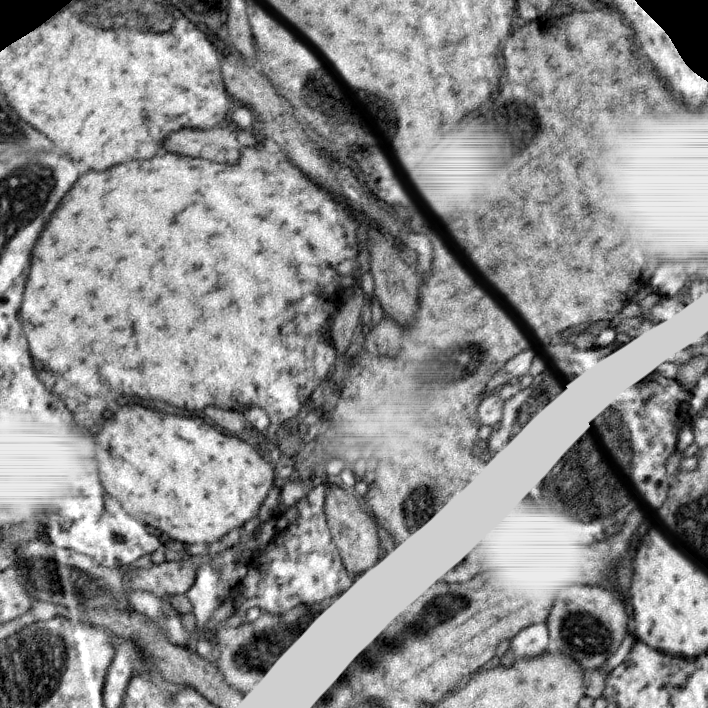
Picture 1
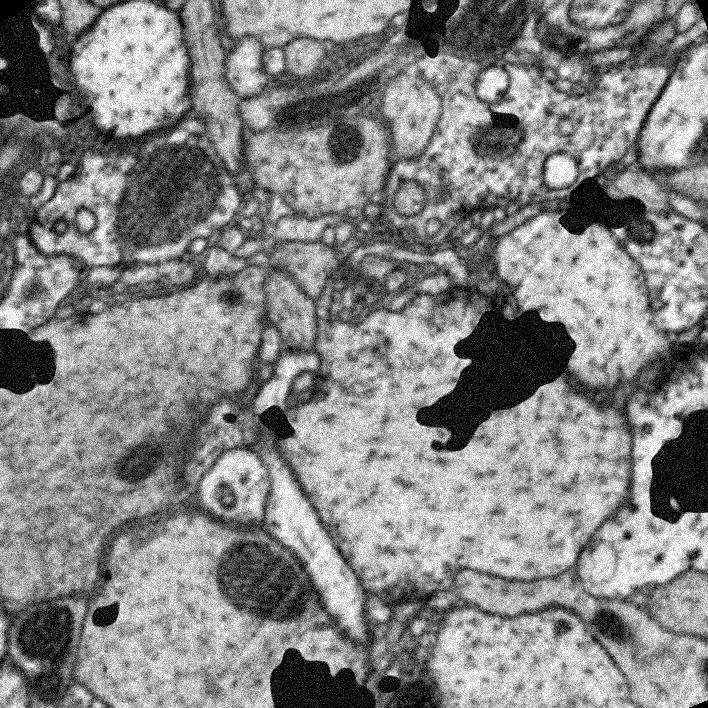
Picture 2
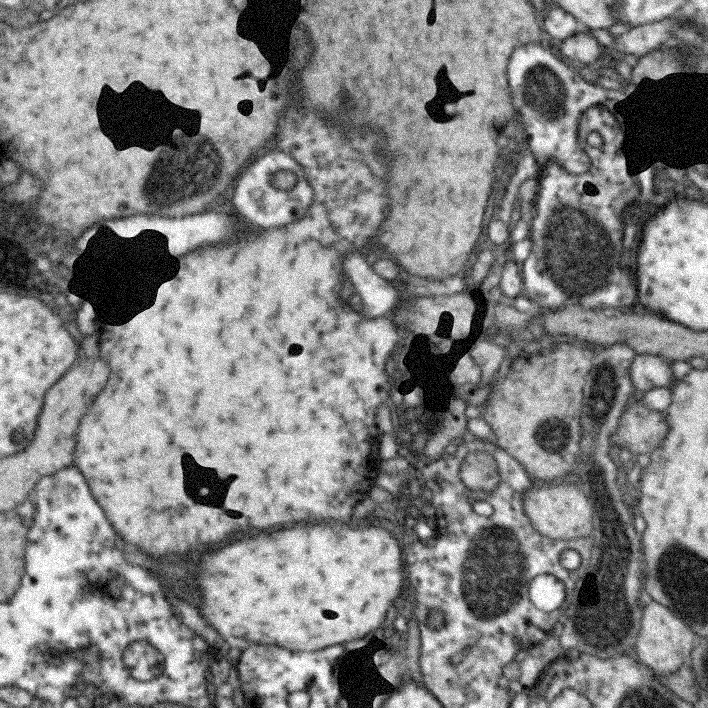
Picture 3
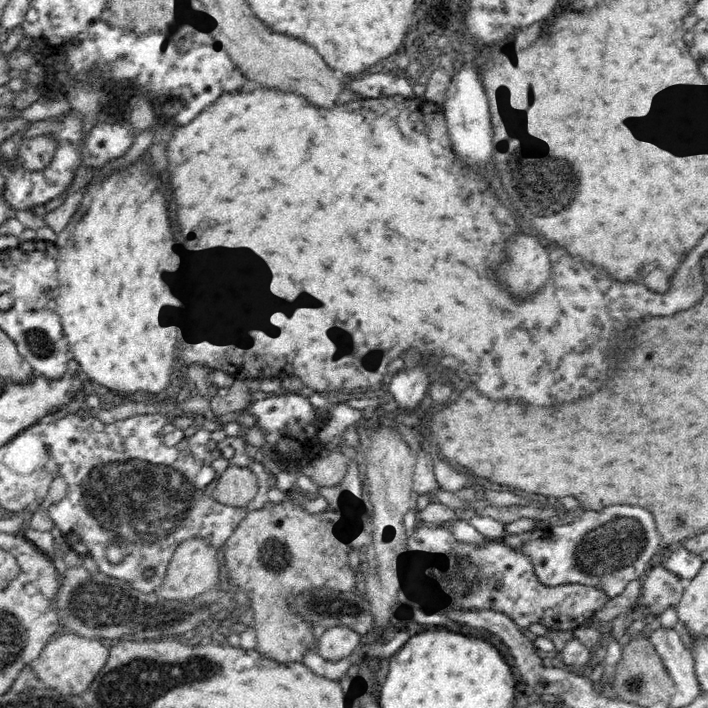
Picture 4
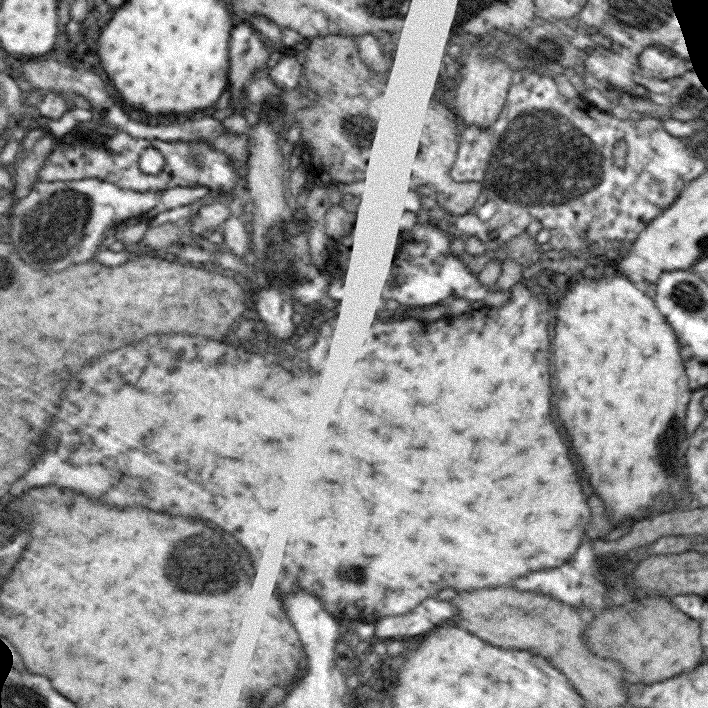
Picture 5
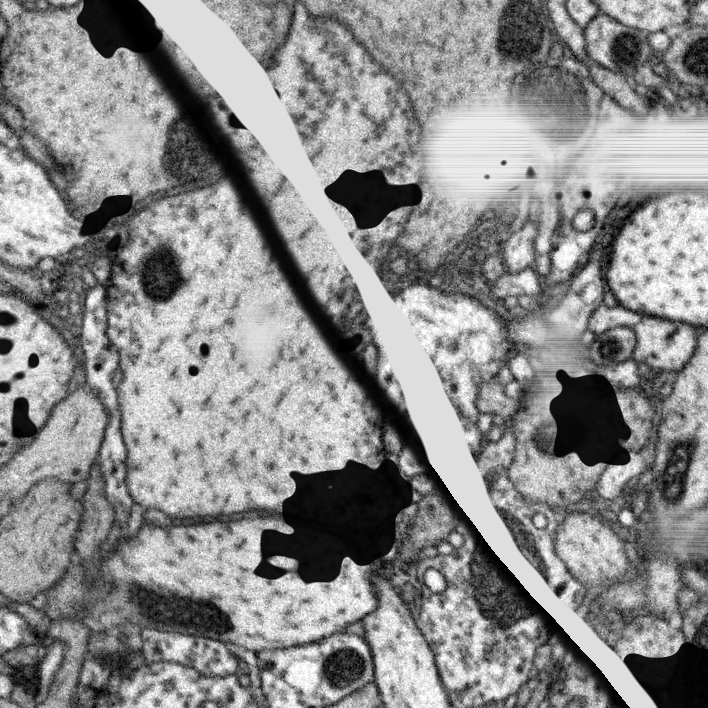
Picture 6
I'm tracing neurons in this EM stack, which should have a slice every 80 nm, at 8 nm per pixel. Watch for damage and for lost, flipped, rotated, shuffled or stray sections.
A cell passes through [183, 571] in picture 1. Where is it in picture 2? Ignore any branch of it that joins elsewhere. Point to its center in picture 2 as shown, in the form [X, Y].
[633, 182]

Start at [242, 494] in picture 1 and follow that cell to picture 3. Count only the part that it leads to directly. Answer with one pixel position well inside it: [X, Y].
[304, 589]

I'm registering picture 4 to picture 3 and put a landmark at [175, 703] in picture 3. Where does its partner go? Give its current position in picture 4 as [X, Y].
[4, 177]

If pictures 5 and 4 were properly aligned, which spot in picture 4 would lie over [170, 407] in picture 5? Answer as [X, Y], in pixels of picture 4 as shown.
[535, 341]

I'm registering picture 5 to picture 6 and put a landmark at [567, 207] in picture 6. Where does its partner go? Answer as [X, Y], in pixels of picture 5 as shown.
[147, 180]

